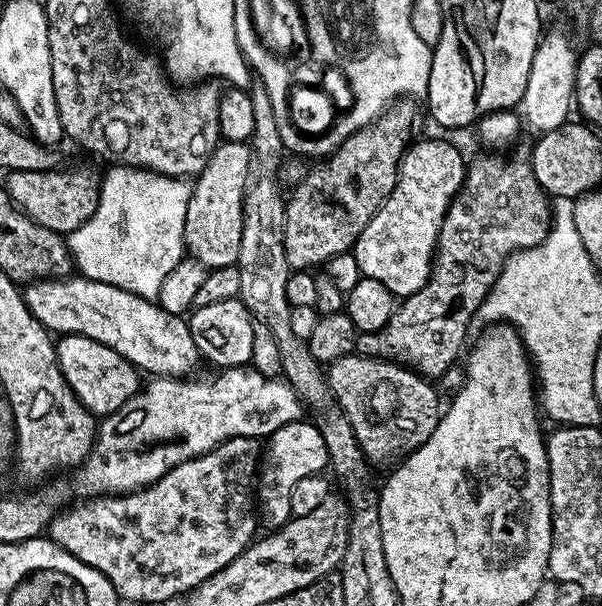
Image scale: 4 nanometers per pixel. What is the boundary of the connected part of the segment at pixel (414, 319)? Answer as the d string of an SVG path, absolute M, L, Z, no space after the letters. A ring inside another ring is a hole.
M485 151L482 157L477 157L474 161L468 162L465 170L465 182L461 184L461 189L454 197L453 202L449 204L447 215L441 224L441 230L437 236L437 247L433 254L433 272L427 284L417 293L412 293L410 297L404 298L396 306L395 312L391 315L391 319L387 323L387 327L380 333L362 333L358 336L356 352L366 357L382 357L392 359L410 369L415 373L421 374L426 379L438 379L453 365L453 360L462 353L466 348L465 336L469 333L469 324L474 324L477 316L477 309L485 301L485 297L491 291L492 285L499 279L501 268L513 253L523 251L535 247L539 243L543 243L543 239L548 235L551 228L551 197L545 193L543 187L539 185L539 180L535 179L535 173L532 171L532 163L528 156L509 157L504 161L501 155L494 155L492 152Z

